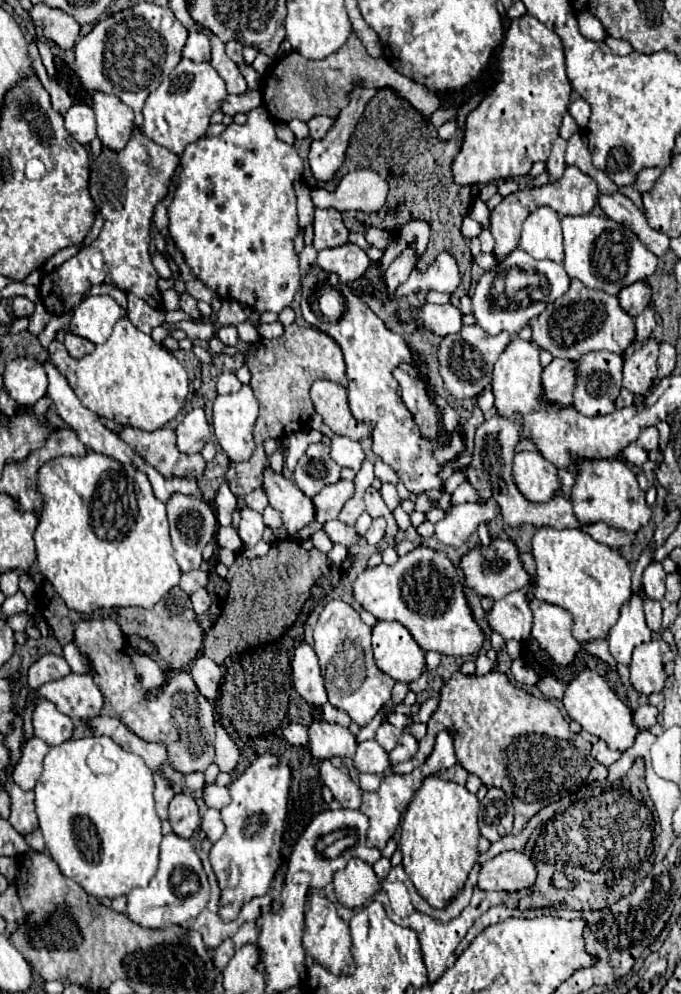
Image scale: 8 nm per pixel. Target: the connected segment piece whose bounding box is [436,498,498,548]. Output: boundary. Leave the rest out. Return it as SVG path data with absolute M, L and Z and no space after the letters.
M492 498L482 504L476 502L452 506L450 514L444 520L436 522L436 538L446 546L458 548L482 522L490 522L492 518L496 518L496 514L498 506L496 502L492 502Z

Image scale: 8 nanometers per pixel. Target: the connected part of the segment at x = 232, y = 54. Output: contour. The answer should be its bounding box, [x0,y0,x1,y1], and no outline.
[226,42,248,66]

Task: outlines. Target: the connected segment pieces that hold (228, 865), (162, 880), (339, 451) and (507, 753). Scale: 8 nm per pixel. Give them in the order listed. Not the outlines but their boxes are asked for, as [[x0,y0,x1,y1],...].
[[210,754,290,922],[128,832,210,930],[330,436,366,472],[392,670,604,834]]

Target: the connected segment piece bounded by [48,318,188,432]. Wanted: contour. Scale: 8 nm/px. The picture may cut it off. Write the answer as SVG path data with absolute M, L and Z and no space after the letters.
M120 318L112 336L82 360L70 358L58 340L52 340L48 354L80 402L94 414L116 424L154 432L172 422L184 408L188 396L186 370L162 344L156 344L148 334L136 330L128 318Z

